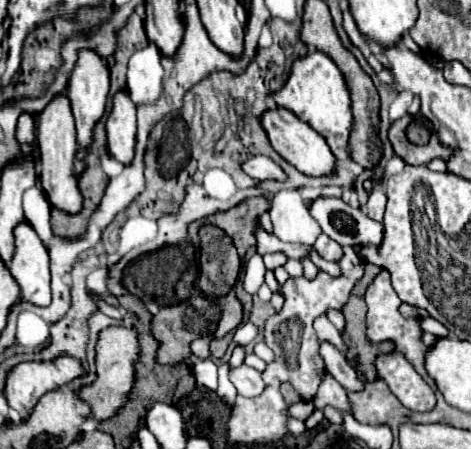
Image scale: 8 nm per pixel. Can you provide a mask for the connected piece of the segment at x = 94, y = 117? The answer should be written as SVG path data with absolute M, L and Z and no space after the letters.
M78 49L78 59L76 59L72 75L68 79L68 97L70 97L72 113L74 113L74 119L76 119L78 145L80 145L78 153L76 153L76 171L78 173L84 169L82 157L84 157L86 147L92 143L92 127L102 117L102 113L104 113L108 89L110 89L110 79L108 79L108 65L106 65L106 61L94 49Z

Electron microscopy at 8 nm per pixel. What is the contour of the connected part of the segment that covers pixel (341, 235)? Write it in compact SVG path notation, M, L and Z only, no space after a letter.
M316 197L308 209L322 231L340 245L378 245L382 241L382 223L350 207L340 197Z

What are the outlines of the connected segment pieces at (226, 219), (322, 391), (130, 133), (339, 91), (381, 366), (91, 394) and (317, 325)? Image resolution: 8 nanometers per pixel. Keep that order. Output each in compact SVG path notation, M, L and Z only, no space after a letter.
M262 195L248 197L228 211L218 211L218 213L206 217L206 221L224 229L232 237L232 241L238 249L238 255L244 259L246 249L256 243L254 241L254 221L266 209L270 209L270 203L266 197L262 197Z
M322 369L320 371L320 377L322 377L322 383L320 383L320 387L318 387L318 393L316 393L316 397L314 397L314 405L318 407L318 409L322 409L322 407L326 407L326 405L332 405L332 407L336 407L336 409L350 409L350 405L348 405L348 397L346 397L346 389L326 371L326 369Z
M126 89L116 91L112 97L112 111L106 119L108 151L120 161L130 163L134 157L136 139L136 107L128 97Z
M308 51L304 57L292 61L290 75L284 85L270 93L278 107L286 107L320 133L336 159L348 159L348 131L352 127L352 113L348 113L348 89L342 73L334 61L322 51Z
M386 353L376 359L378 375L388 383L392 393L412 411L432 409L436 399L434 391L424 385L422 377L400 353Z
M114 325L114 327L106 327L100 331L98 335L98 343L96 343L96 379L90 385L84 385L76 397L86 401L90 405L90 415L88 421L102 421L102 419L110 419L118 407L124 405L128 391L132 389L134 383L134 361L138 359L138 337L134 329L128 329L122 325Z
M326 315L316 317L316 321L314 321L314 329L316 329L316 335L318 335L322 341L330 341L330 343L336 345L342 353L346 351L346 345L342 343L342 337L340 337L338 329L328 321Z

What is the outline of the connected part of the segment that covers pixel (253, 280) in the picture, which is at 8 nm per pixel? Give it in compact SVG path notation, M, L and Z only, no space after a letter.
M256 253L244 267L244 275L242 275L244 289L254 295L258 291L258 287L264 283L264 273L266 273L266 267L262 263L262 255Z

